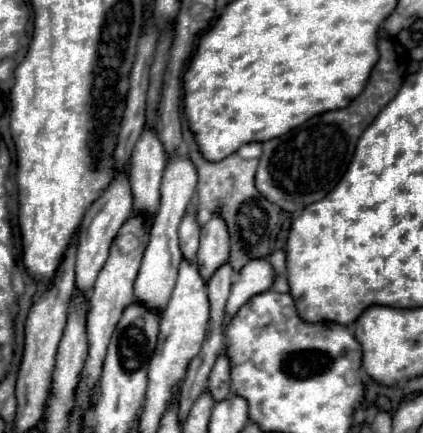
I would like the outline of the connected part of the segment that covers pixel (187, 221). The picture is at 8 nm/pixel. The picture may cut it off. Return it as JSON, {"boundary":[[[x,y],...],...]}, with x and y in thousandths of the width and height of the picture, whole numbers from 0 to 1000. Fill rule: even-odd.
{"boundary":[[[449,490],[430,503],[426,513],[426,573],[430,573],[430,591],[435,600],[459,600],[463,596],[463,577],[468,577],[468,550],[473,550],[473,527],[463,517],[463,499]]]}

